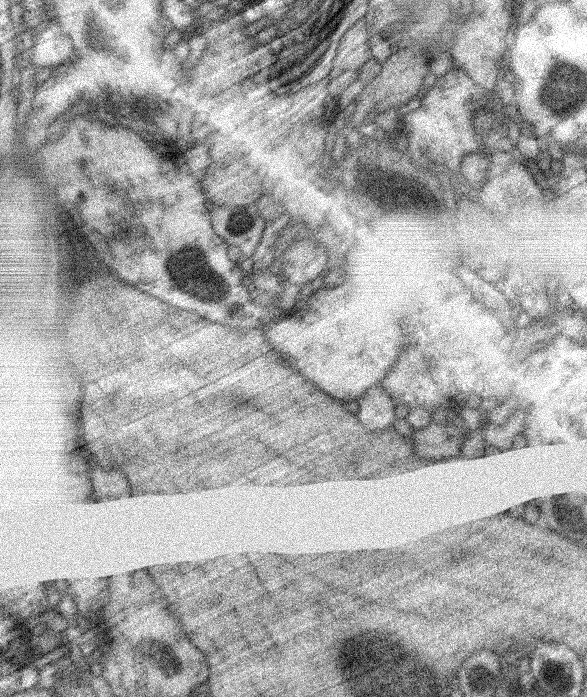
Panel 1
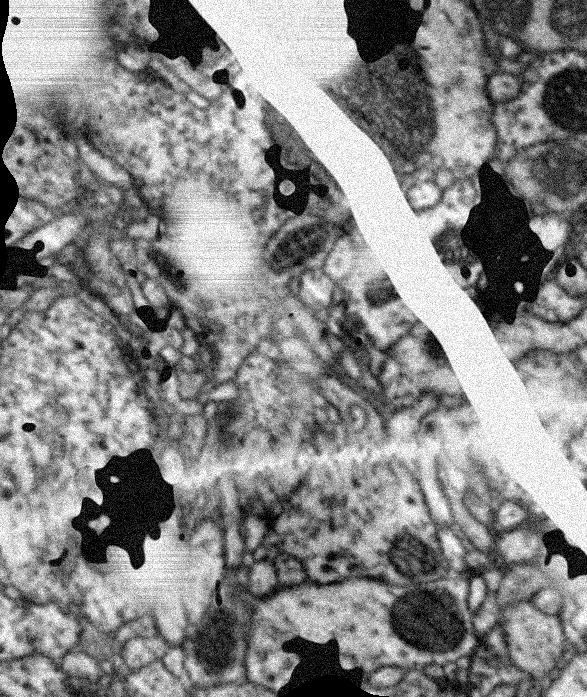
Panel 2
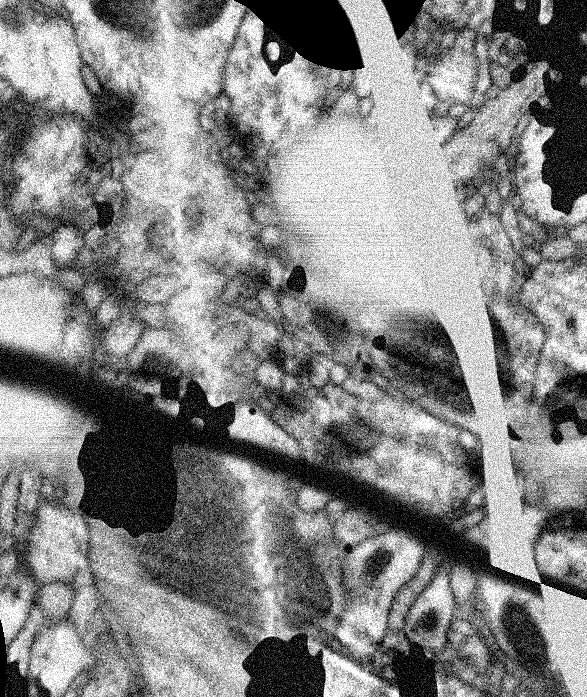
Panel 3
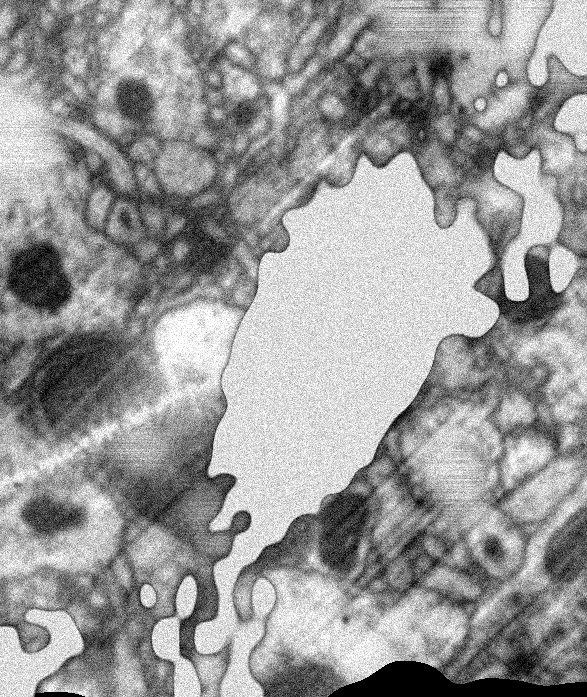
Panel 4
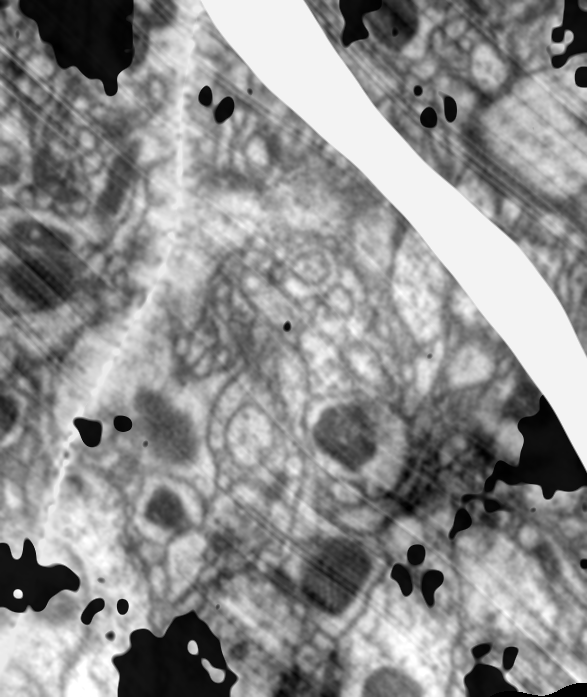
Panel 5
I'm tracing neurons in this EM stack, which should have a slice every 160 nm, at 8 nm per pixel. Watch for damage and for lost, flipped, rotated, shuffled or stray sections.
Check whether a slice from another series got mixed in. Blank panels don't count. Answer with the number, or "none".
2

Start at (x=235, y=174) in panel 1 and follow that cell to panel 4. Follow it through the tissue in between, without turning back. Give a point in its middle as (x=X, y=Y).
(x=183, y=169)

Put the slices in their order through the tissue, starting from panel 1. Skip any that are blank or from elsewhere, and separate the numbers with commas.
1, 3, 4, 5

